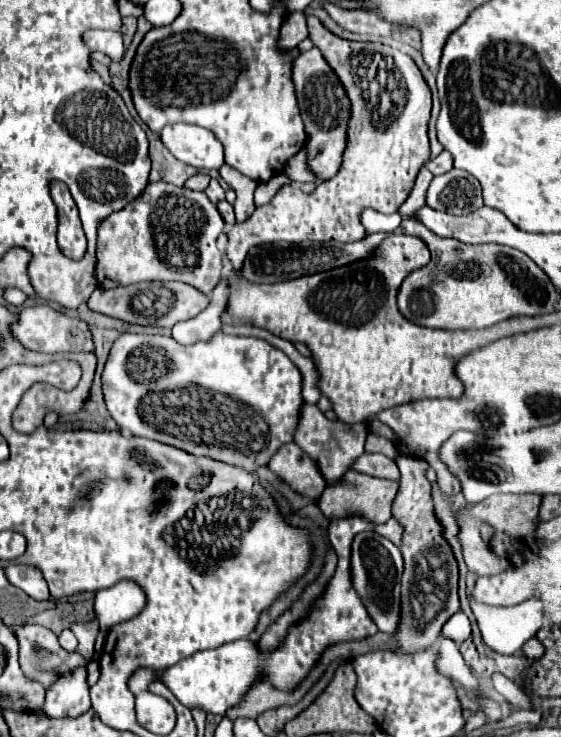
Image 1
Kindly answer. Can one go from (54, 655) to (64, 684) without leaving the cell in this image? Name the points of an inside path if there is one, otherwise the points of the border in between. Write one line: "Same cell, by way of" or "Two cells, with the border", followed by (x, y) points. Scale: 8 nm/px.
Two cells, with the border (45, 689), (52, 686), (52, 684), (55, 682), (55, 679), (59, 675), (66, 674), (70, 670), (74, 670), (77, 667), (86, 666)

